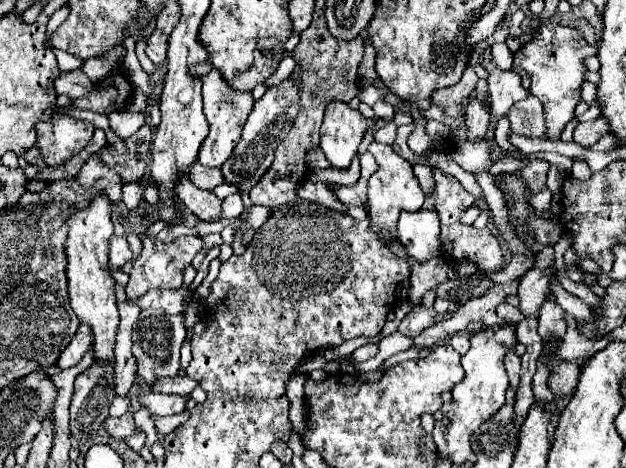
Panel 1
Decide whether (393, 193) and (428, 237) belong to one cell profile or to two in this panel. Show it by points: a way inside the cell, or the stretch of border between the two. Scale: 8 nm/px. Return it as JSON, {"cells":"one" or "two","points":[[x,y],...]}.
{"cells":"two","points":[[396,240],[397,232],[395,231],[395,225],[397,225],[398,223],[400,212],[402,210],[416,212],[416,210],[422,208]]}

